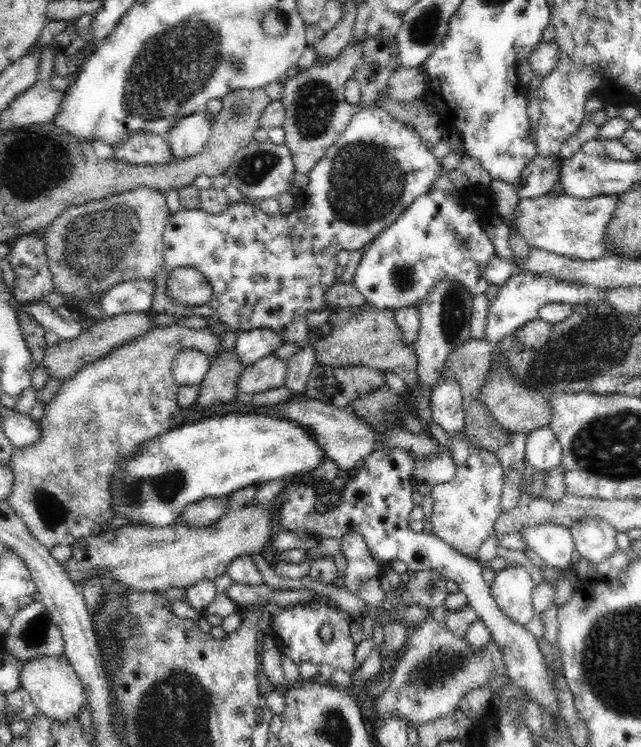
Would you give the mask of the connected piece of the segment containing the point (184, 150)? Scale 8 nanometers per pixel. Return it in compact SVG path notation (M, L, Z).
M207 111L190 113L181 118L166 136L172 160L190 158L202 152L211 130L212 119Z

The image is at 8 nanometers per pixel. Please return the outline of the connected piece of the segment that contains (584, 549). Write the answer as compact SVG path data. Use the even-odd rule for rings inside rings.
M584 517L576 521L570 529L578 554L595 565L610 558L619 548L619 532L600 517Z

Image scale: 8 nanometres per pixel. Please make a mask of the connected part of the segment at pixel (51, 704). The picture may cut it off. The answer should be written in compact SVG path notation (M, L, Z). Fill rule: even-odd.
M64 654L58 657L44 656L32 659L30 662L24 662L20 681L21 688L30 693L30 697L38 711L48 719L68 723L76 719L80 714L80 710L87 705L84 686Z

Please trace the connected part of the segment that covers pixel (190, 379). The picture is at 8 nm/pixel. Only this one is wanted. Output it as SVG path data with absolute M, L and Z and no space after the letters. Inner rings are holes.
M186 348L172 360L172 372L175 381L182 386L201 384L209 371L211 358L200 352Z

